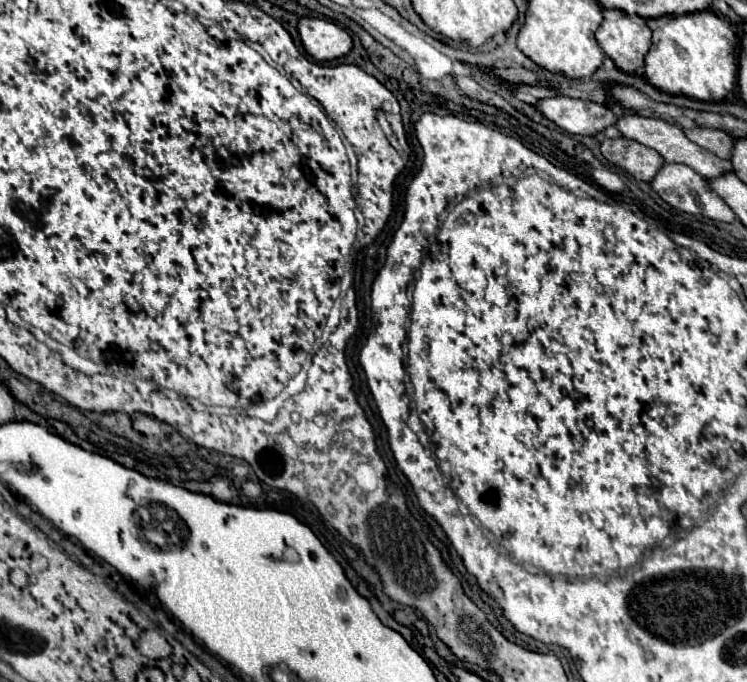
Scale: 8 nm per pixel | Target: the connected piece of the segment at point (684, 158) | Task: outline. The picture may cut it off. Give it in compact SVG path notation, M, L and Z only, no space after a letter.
M621 115L615 123L615 127L619 129L619 133L627 139L633 139L645 147L655 149L667 163L683 163L687 167L691 167L693 171L697 171L703 177L717 177L723 171L731 171L731 163L723 161L719 157L715 157L711 151L695 145L693 141L689 141L683 133L681 127L665 123L661 119L649 119L649 117L641 117L641 115Z

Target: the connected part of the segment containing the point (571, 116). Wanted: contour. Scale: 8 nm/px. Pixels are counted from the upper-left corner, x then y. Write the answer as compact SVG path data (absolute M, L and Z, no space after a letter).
M547 97L533 107L571 135L597 135L617 119L617 115L605 105L571 97Z

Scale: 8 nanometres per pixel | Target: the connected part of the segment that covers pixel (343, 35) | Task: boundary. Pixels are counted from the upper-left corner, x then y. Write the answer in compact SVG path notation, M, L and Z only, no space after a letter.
M305 17L299 21L299 35L305 51L315 61L333 61L345 57L353 49L353 39L347 31L331 21Z

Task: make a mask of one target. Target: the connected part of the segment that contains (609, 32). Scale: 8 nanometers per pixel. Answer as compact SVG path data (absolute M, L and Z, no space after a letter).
M603 9L603 22L595 37L601 49L625 73L645 73L645 51L651 47L651 29L645 19L616 9Z

